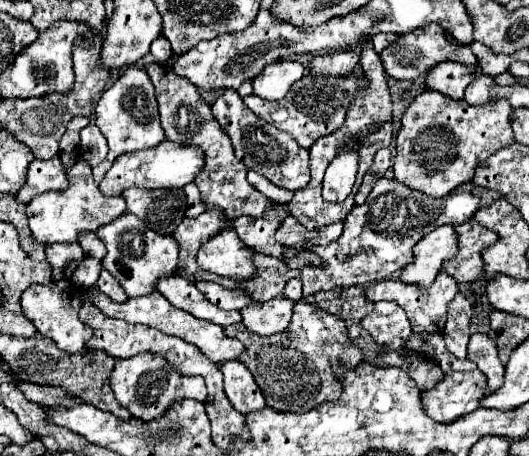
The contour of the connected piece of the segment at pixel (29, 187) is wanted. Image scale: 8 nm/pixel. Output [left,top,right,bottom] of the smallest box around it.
[16,156,68,204]

